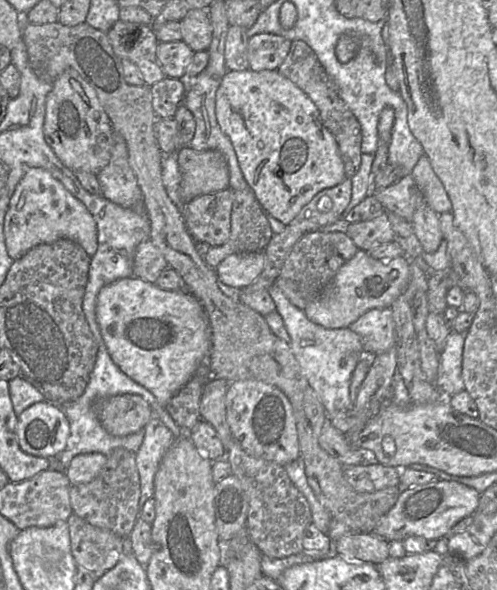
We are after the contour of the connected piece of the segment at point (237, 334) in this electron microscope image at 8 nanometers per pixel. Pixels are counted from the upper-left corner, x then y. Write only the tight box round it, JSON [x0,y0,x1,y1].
[22,21,402,532]

